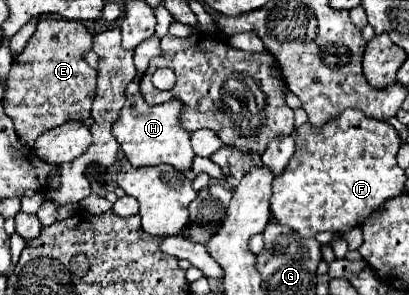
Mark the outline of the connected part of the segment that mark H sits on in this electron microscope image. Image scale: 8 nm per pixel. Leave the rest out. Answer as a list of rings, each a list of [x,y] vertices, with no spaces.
[[[131,81],[125,89],[125,105],[119,111],[117,121],[113,123],[113,135],[121,145],[121,151],[129,159],[133,167],[145,167],[145,165],[159,165],[169,163],[179,171],[191,169],[191,161],[195,157],[189,137],[191,133],[181,129],[181,101],[173,99],[163,105],[147,105],[147,101],[137,91],[139,85]]]

